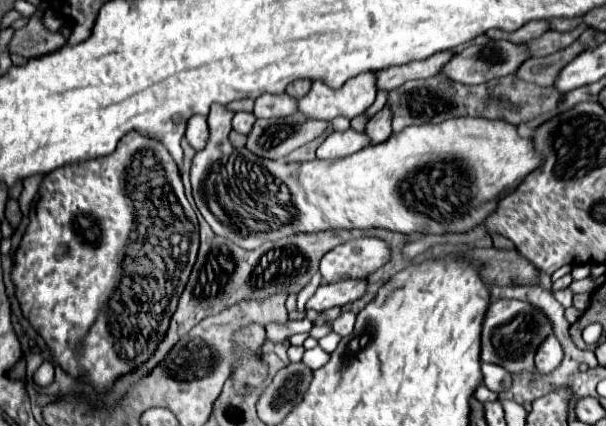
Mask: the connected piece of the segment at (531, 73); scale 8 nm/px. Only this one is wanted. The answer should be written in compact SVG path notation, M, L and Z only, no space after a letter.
M573 43L571 47L563 49L563 51L557 51L553 55L547 55L547 57L533 57L529 61L525 61L519 71L515 73L519 79L525 79L525 81L533 81L541 87L549 87L555 83L557 75L561 73L561 69L565 67L565 63L573 61L581 51L585 51L585 45L583 43Z

